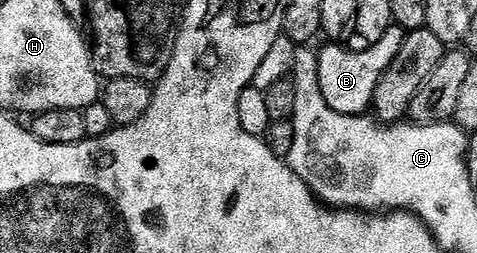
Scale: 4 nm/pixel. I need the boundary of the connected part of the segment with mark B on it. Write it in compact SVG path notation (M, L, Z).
M391 24L384 36L365 50L350 50L340 44L325 44L325 47L320 47L317 56L319 88L323 92L323 100L327 100L331 109L340 114L364 115L372 107L373 97L379 88L379 82L383 80L387 68L391 68L391 64L395 64L395 56L399 56L399 50L403 48L406 33L407 31L401 26Z

